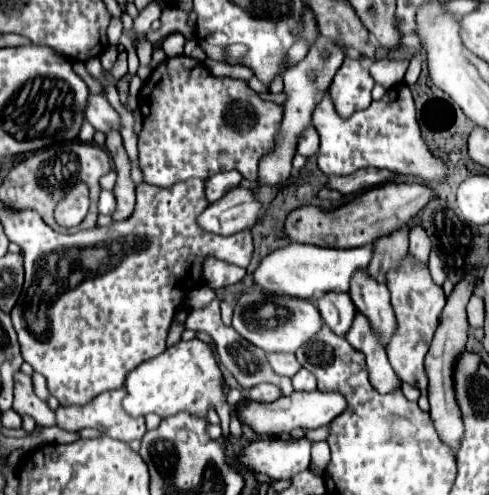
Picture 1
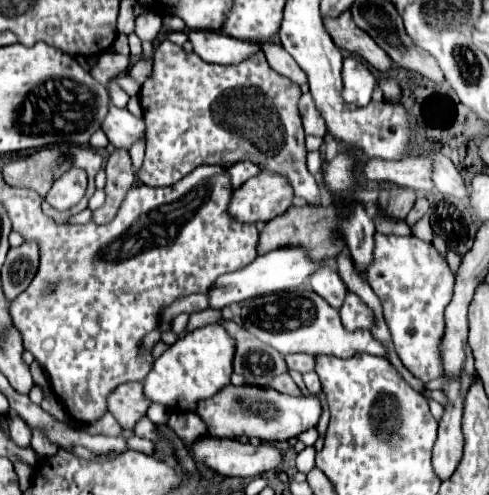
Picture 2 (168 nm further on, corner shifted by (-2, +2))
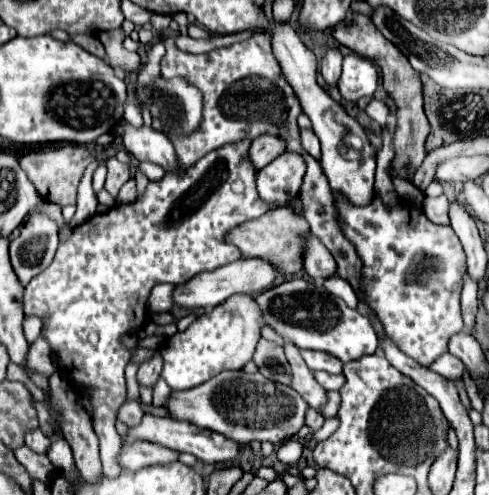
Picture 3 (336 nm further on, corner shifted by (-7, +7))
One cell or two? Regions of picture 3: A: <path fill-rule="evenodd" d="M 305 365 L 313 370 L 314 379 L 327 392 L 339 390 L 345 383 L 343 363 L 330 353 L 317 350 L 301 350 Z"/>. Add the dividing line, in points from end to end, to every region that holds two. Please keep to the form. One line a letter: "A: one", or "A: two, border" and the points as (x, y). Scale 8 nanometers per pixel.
A: two, border (313, 370), (322, 369), (330, 373), (342, 374)

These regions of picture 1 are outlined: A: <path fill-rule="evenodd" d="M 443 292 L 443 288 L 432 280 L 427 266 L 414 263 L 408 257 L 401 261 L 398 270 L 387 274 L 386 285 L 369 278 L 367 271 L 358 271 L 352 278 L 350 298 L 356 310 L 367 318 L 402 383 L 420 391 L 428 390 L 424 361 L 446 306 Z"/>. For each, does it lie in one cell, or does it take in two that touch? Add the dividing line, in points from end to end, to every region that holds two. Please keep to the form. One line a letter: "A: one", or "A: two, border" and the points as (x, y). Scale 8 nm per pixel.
A: two, border (386, 284), (390, 306), (397, 325), (386, 348)

